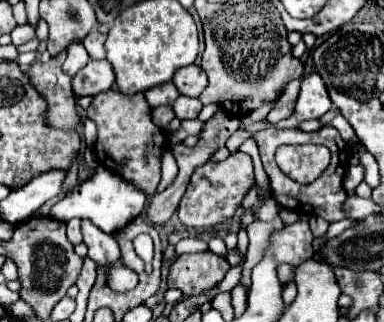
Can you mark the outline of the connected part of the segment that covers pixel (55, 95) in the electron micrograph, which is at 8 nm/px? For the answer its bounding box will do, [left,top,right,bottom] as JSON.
[27,52,81,130]

